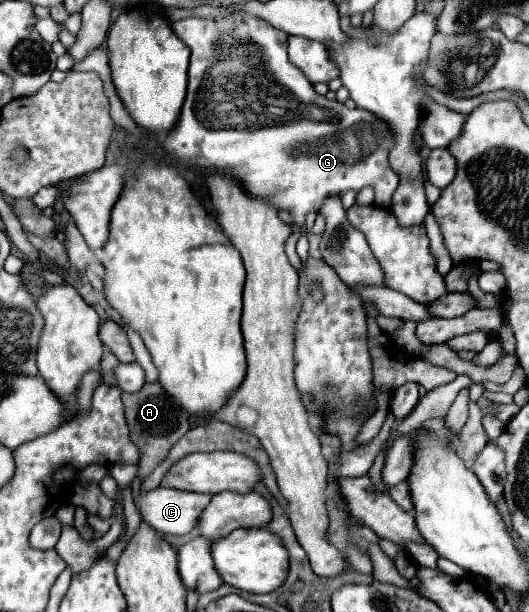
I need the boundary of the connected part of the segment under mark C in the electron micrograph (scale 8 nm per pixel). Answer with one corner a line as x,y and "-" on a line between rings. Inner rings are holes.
157,487
135,497
141,519
161,535
187,535
197,525
197,517
207,507
211,495

